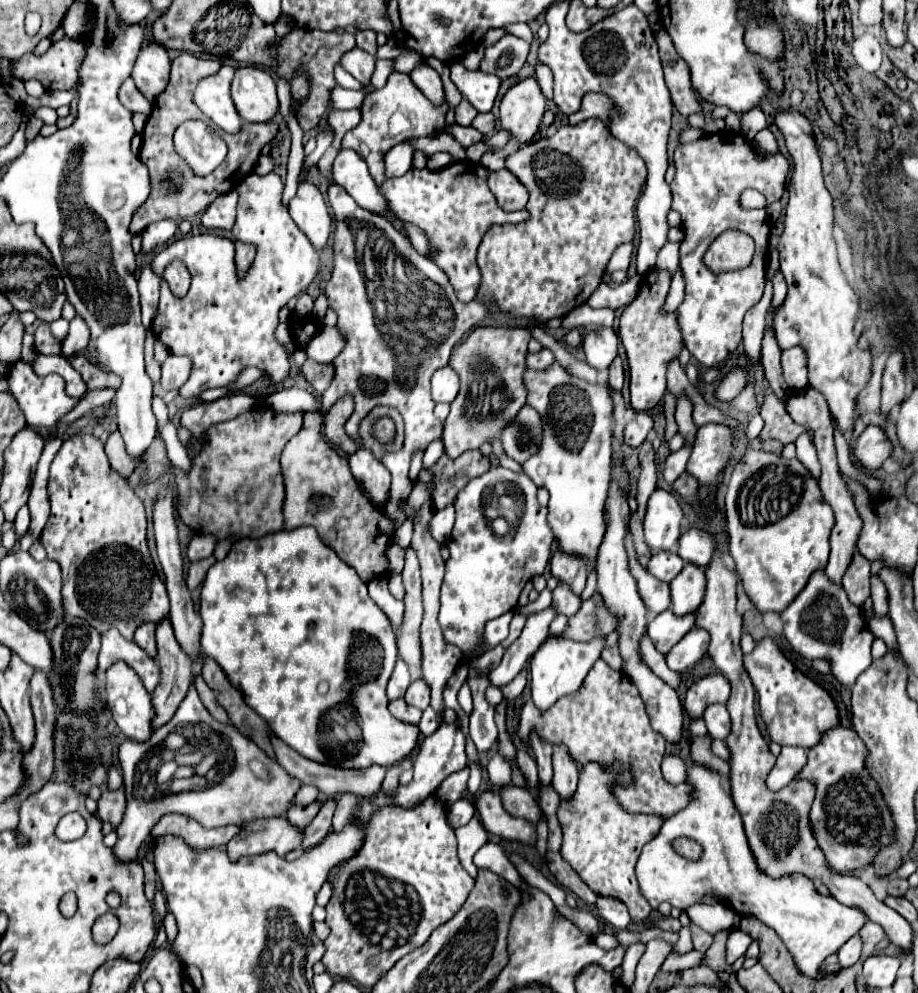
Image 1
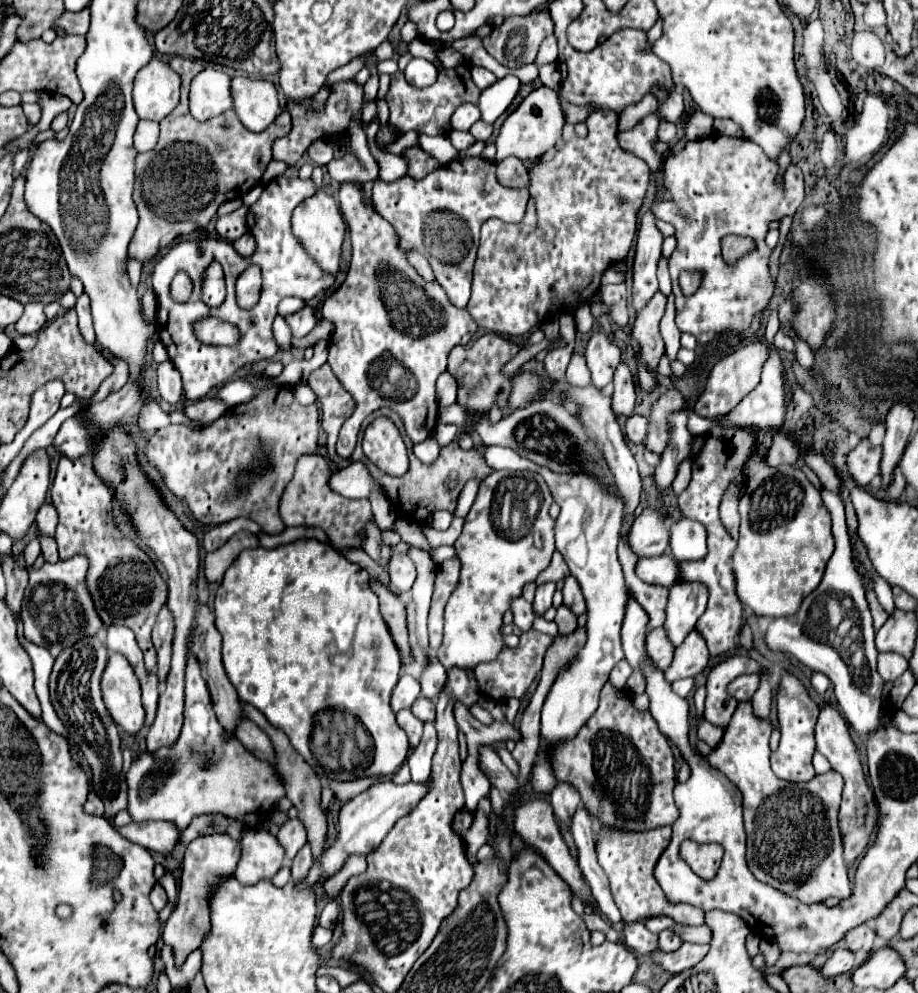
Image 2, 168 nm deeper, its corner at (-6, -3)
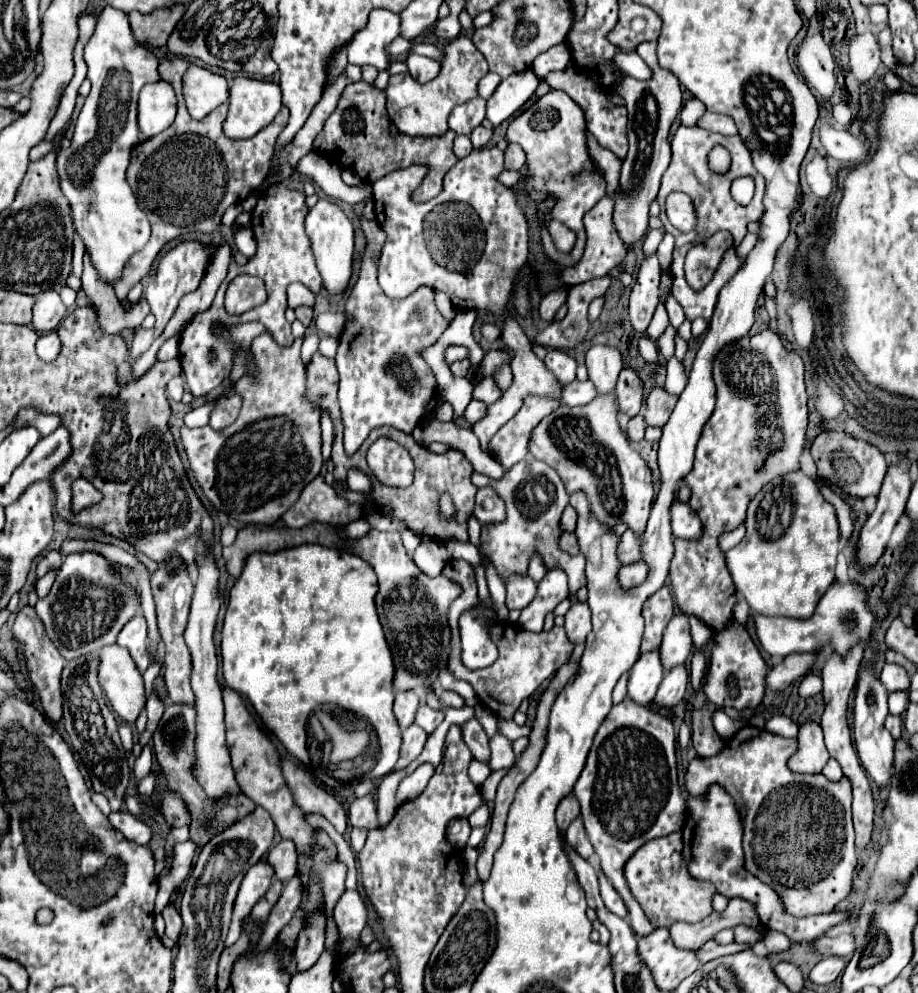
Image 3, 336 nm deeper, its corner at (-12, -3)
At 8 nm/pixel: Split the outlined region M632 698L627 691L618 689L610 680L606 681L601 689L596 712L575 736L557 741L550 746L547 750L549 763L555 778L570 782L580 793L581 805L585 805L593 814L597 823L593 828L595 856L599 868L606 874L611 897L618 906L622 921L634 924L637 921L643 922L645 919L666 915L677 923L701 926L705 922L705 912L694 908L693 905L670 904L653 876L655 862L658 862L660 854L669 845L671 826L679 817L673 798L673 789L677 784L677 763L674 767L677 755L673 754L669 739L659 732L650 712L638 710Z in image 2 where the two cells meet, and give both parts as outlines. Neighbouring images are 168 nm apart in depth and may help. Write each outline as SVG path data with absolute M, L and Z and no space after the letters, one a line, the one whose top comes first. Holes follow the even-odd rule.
M606 681L601 689L599 696L599 705L596 712L582 725L578 733L573 737L566 738L566 740L561 740L555 742L547 750L549 755L549 763L553 772L555 773L556 779L561 779L562 781L570 782L578 793L580 793L581 805L585 805L586 809L593 814L594 821L601 826L613 826L615 829L625 829L630 831L647 831L654 829L654 827L661 826L672 826L672 824L678 820L679 811L675 805L673 798L673 789L676 780L676 769L677 763L674 767L674 759L677 759L677 755L673 754L671 742L664 736L664 734L659 732L657 724L655 724L654 718L650 716L650 712L647 710L638 710L634 702L632 702L633 696L628 694L625 690L618 689L612 682Z
M597 824L593 831L595 856L599 868L606 874L611 897L613 897L615 905L618 906L624 923L634 924L637 921L643 922L645 919L666 915L677 923L690 926L704 924L705 912L694 908L693 905L670 904L660 885L654 879L655 862L658 862L660 854L669 845L672 833L671 826L654 827L654 829L647 831L630 831Z

